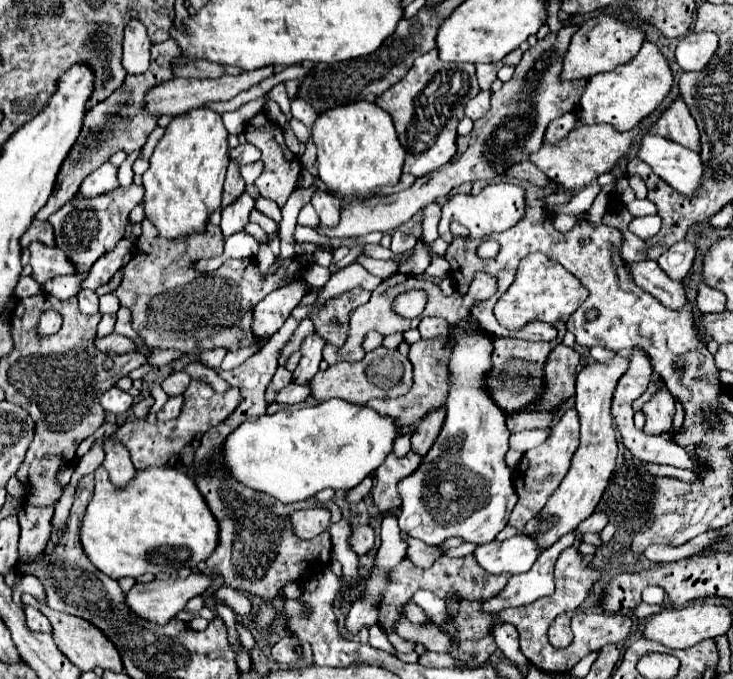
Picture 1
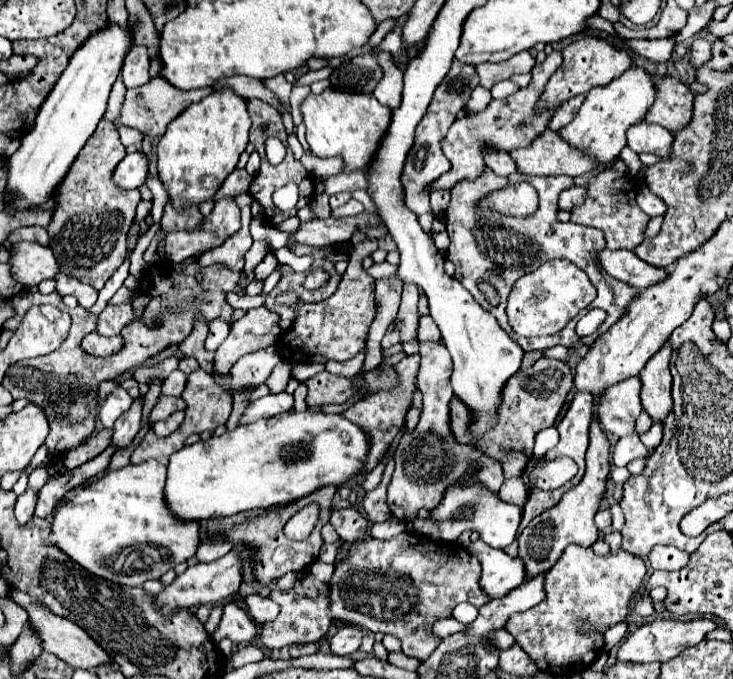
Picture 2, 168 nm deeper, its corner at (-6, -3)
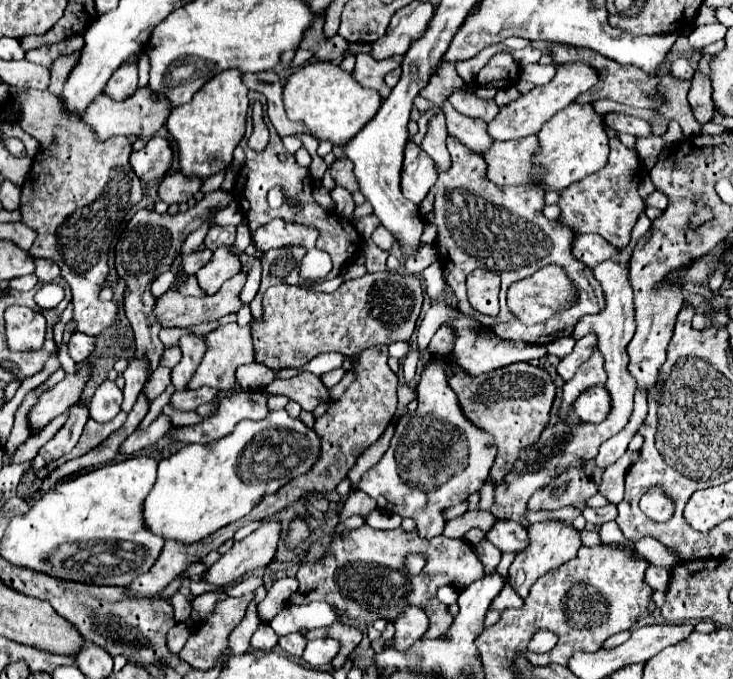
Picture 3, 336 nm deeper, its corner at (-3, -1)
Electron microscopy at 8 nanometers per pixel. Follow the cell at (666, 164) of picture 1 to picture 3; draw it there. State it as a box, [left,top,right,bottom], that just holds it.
[605,111,651,135]

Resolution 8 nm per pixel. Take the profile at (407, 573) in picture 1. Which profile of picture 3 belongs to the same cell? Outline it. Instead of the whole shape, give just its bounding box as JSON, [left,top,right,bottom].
[291,525,483,637]

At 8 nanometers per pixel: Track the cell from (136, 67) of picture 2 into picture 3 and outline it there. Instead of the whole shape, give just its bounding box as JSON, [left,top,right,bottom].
[103,63,137,101]

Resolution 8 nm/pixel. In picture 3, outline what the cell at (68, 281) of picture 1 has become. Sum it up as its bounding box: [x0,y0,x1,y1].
[9,275,37,291]

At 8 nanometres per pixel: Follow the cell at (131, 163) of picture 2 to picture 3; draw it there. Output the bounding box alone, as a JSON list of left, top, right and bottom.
[131,137,173,181]

